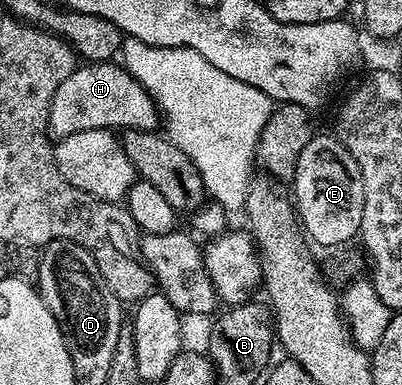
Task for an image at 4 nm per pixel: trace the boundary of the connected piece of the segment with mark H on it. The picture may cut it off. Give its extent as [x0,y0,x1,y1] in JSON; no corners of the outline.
[49,62,159,140]

